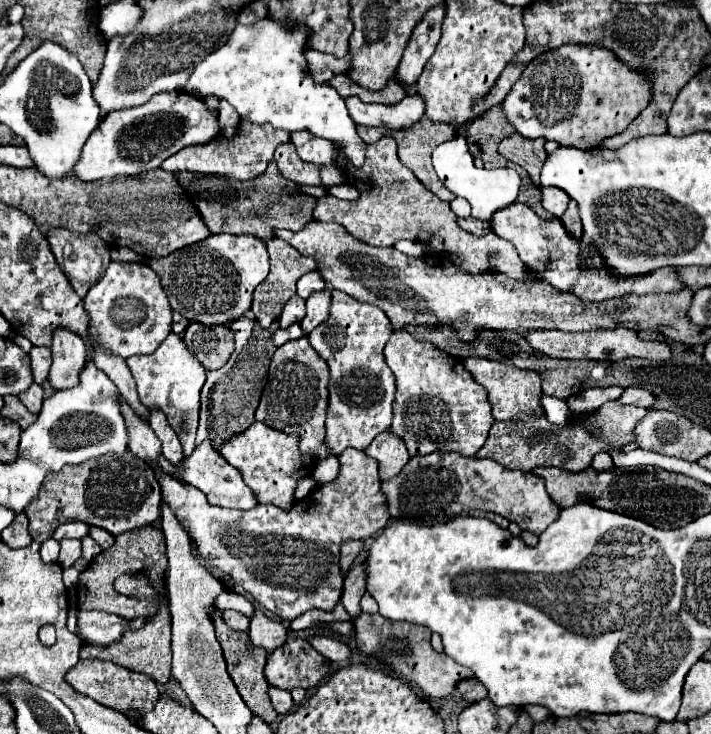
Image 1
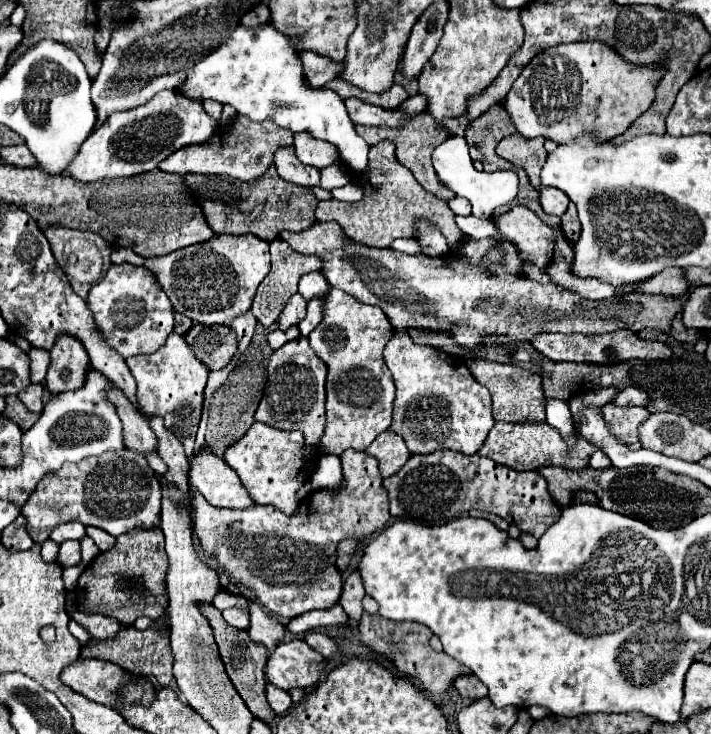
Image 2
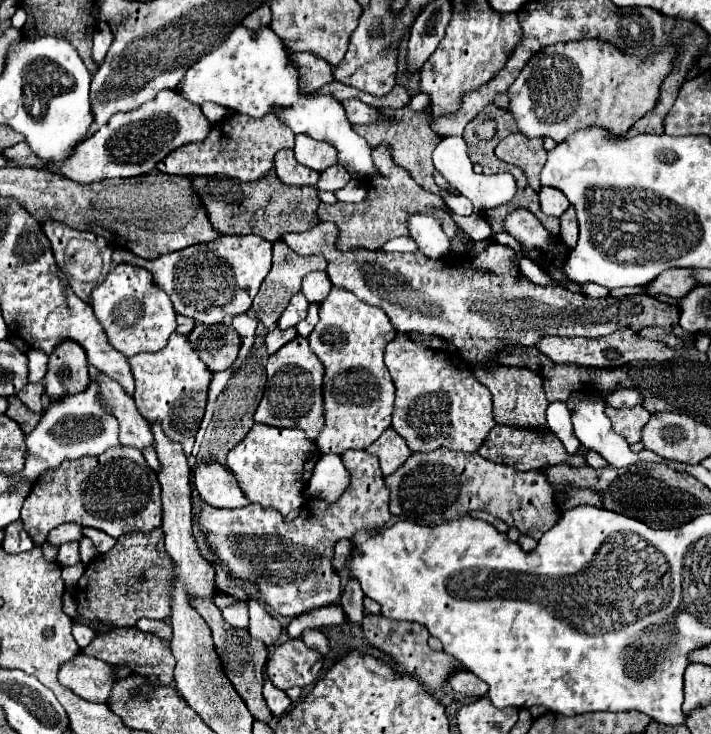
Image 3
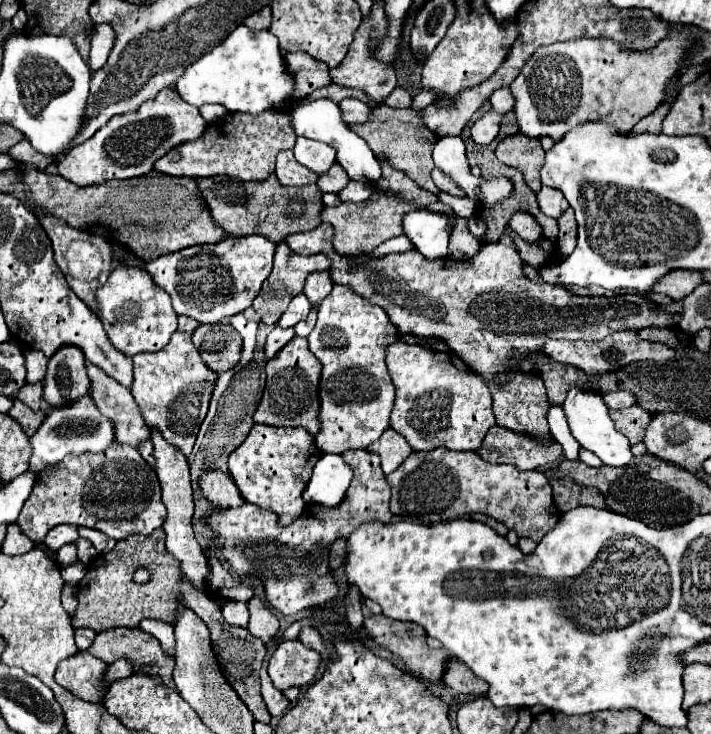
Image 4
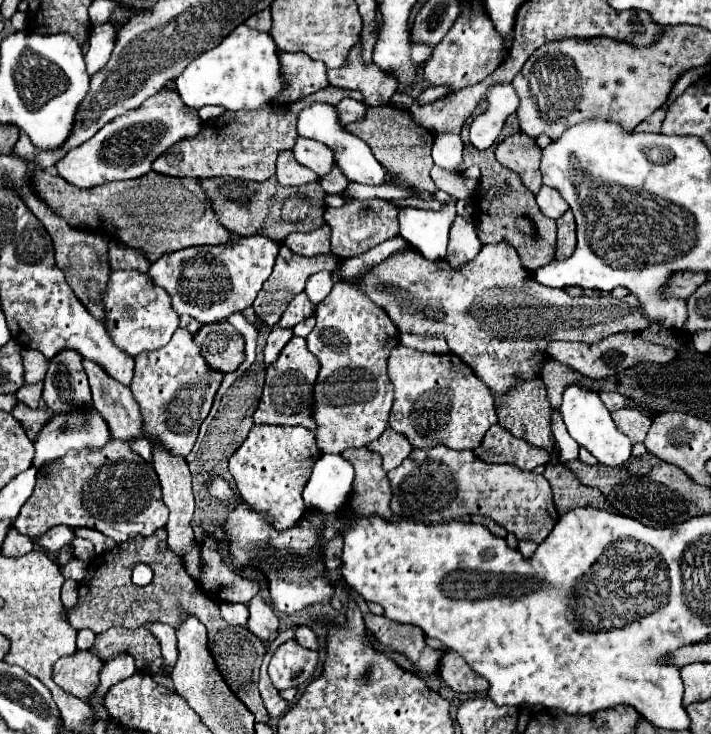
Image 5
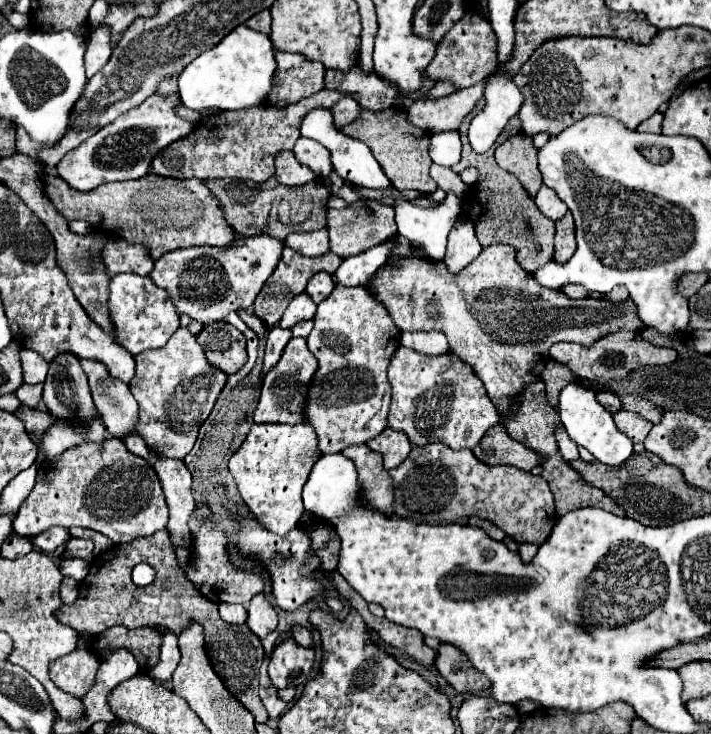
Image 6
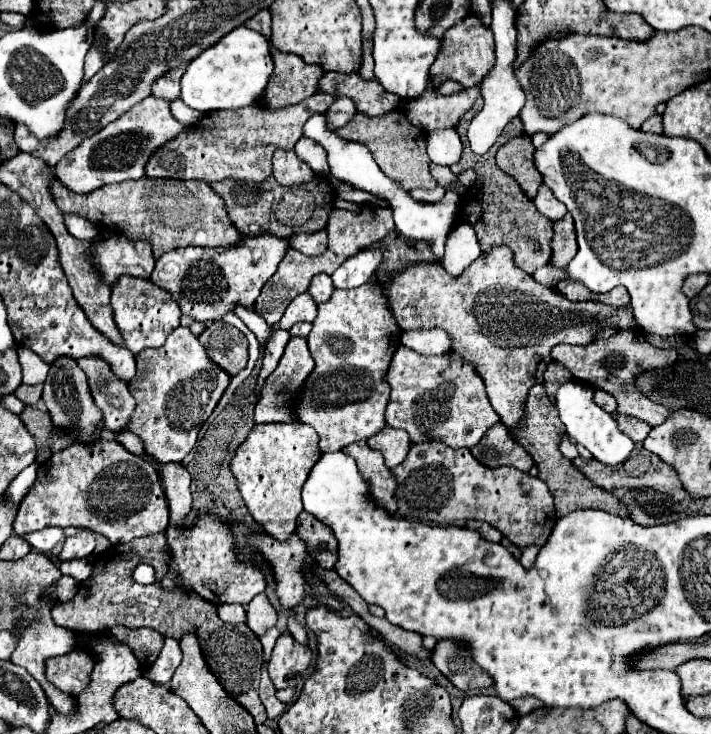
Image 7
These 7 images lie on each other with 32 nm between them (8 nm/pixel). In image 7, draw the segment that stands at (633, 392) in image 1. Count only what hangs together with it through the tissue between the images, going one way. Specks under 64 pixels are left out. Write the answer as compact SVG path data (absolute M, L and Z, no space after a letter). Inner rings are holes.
M596 390L596 392L594 392L594 402L596 402L602 410L606 410L606 412L610 412L610 414L616 410L616 398L614 398L612 394L608 394L608 392Z

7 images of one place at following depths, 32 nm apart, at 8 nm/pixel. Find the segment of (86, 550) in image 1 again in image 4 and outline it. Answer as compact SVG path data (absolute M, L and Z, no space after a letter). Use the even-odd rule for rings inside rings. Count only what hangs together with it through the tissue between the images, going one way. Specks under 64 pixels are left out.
M78 538L74 544L76 544L76 550L78 550L78 560L80 560L80 562L88 564L88 562L96 556L96 550L94 550L94 546L92 546L90 540Z

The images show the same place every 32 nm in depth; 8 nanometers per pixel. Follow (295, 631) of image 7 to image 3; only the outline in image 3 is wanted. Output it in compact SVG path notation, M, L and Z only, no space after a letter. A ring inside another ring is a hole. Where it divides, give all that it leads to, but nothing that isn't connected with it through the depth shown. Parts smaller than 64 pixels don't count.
M306 628L300 638L304 640L304 644L306 644L308 648L312 648L312 650L316 650L316 652L320 652L320 654L328 654L328 652L330 652L330 648L328 648L328 638L326 638L322 632L314 630L314 628Z

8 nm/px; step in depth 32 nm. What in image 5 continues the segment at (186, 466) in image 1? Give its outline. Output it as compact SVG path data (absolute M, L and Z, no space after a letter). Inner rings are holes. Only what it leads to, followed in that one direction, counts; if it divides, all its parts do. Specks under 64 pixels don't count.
M216 480L216 484L210 484L208 488L210 488L208 492L212 492L212 496L216 496L216 498L236 502L236 498L232 496L232 488L230 488L230 484L224 484L224 480Z

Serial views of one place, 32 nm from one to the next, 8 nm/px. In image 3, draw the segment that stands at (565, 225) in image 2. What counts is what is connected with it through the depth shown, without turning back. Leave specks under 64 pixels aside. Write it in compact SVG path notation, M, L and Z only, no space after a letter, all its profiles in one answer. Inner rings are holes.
M570 206L564 216L560 216L560 242L564 244L564 248L574 250L576 246L576 240L578 240L578 220L576 220L576 212L574 208Z

